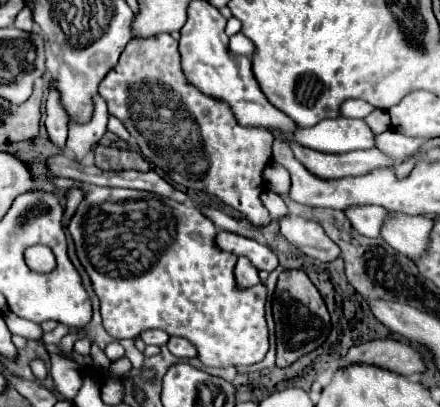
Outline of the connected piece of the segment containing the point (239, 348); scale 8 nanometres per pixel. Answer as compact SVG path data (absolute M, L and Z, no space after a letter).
M76 182L82 192L84 192L84 200L82 204L78 206L76 214L72 216L70 220L70 236L76 244L76 254L78 254L78 260L80 264L84 266L84 270L88 272L90 276L90 282L92 282L92 288L100 300L100 314L102 314L102 324L106 328L106 332L116 338L116 340L122 340L122 338L136 338L140 336L144 330L152 330L152 328L158 328L158 330L164 330L168 336L182 336L186 340L190 340L196 350L198 350L198 360L204 364L204 366L212 366L212 368L228 368L228 366L250 366L250 364L256 364L260 362L266 352L268 352L268 326L266 326L266 316L264 316L264 306L266 306L266 296L268 296L268 290L264 284L256 284L256 288L240 288L236 284L236 278L234 278L234 254L230 252L224 252L218 248L216 244L216 226L212 224L212 220L208 220L198 208L194 206L188 206L188 204L180 204L176 200L170 200L170 198L164 198L164 196L156 196L152 192L142 192L142 190L118 190L118 188L100 188L100 186L86 186L82 182Z

